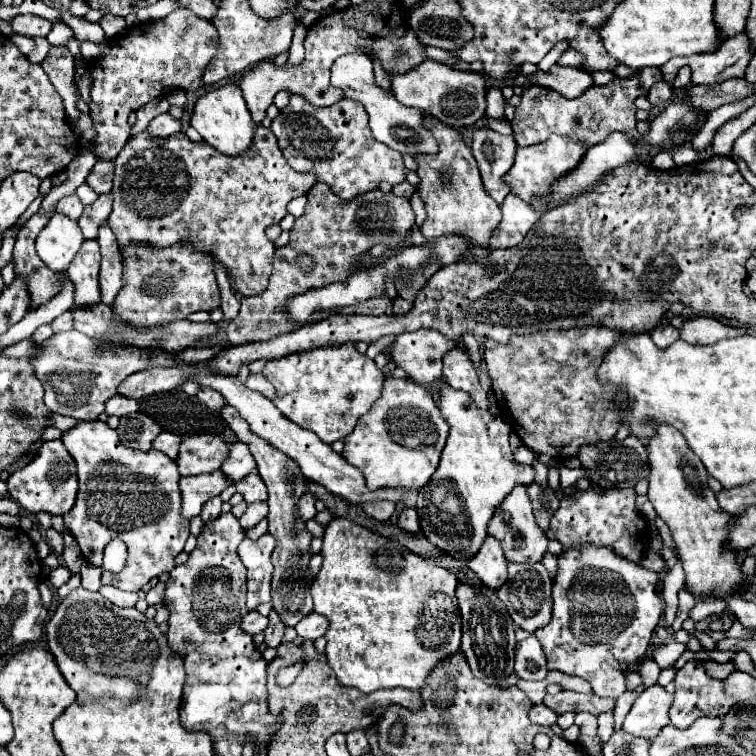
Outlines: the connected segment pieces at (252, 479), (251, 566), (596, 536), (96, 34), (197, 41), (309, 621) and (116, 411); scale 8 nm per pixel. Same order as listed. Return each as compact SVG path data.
M252 471L246 475L242 481L236 483L236 491L244 495L246 503L256 503L256 501L266 501L266 485L258 471Z
M268 533L262 535L258 541L244 539L238 547L238 555L248 569L246 605L250 611L270 601L270 575L272 575L270 553L272 549L274 549L274 537Z
M592 489L578 493L574 499L564 497L558 511L550 521L546 533L548 539L558 539L564 547L574 547L582 543L606 545L630 561L640 561L638 557L638 511L636 511L636 491L634 489L608 489L602 495Z
M58 7L58 11L60 11L62 21L72 27L72 31L76 33L76 39L78 41L94 41L94 43L100 43L102 39L106 39L100 23L90 23L84 17L76 17L68 9L62 9L62 7Z
M178 7L176 11L172 11L164 19L158 19L158 21L152 21L152 23L138 23L138 25L130 27L124 35L120 33L118 37L114 37L110 41L110 51L102 59L98 59L90 65L90 71L92 71L92 77L94 77L92 105L90 105L90 117L94 119L94 127L96 127L96 137L94 137L96 149L94 149L94 153L102 159L108 159L108 161L116 159L116 155L124 147L124 141L130 135L128 113L140 109L142 105L146 105L148 101L152 101L156 97L166 97L174 89L182 89L182 91L198 89L202 85L202 81L200 81L202 69L214 57L216 47L218 47L216 27L208 19L196 17L186 7Z
M310 613L310 615L304 617L294 629L296 629L296 633L298 633L300 637L314 641L314 639L318 639L318 637L322 637L322 635L326 633L328 621L326 621L322 615L318 615L318 613Z
M118 393L112 395L108 401L106 401L106 413L108 415L128 415L128 413L134 413L138 411L138 401L136 399L130 399L130 397L120 397Z

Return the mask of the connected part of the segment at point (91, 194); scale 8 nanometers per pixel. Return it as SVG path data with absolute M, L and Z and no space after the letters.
M82 183L82 185L76 189L76 195L80 197L80 201L82 201L84 205L90 205L90 203L94 203L94 201L98 199L98 193L96 193L88 183Z

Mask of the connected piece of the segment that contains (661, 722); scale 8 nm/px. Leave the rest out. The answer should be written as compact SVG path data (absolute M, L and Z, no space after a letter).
M660 685L648 687L634 701L630 713L624 719L622 729L626 733L632 733L634 737L652 739L658 735L662 727L670 723L668 719L670 705L672 705L672 695L668 695L664 687Z

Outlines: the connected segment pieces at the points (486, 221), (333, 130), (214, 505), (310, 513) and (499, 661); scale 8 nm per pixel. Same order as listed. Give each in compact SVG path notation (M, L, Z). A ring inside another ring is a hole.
M424 115L424 123L428 125L428 129L432 129L432 135L438 141L438 153L434 153L434 155L424 153L420 157L414 157L416 165L418 165L416 173L420 177L418 193L420 193L422 201L426 203L426 213L428 213L428 219L424 221L420 231L428 241L448 235L448 233L462 235L474 247L470 259L484 263L484 261L488 261L486 259L488 237L490 237L492 229L502 219L500 205L486 193L482 179L480 179L478 163L472 155L470 147L460 137L458 129L452 129L450 125L436 121L436 117L432 117L432 115Z
M292 95L290 103L278 113L270 129L292 169L316 173L318 181L326 183L334 195L344 201L352 201L360 193L378 189L380 181L388 181L390 185L404 181L406 167L402 155L372 137L368 115L360 103L342 99L330 107L314 107L304 101L304 97Z
M212 497L212 499L204 505L204 509L202 509L202 513L200 513L202 521L204 521L204 523L208 523L210 519L216 519L216 517L220 515L220 507L222 507L220 497Z
M304 493L304 497L300 497L300 501L298 501L298 517L302 517L304 521L310 521L310 519L314 519L314 515L316 515L316 509L314 509L314 497L312 497L312 493Z
M458 583L456 597L462 615L462 649L468 657L468 663L474 675L486 685L500 685L514 671L514 621L504 609L504 603L498 599L494 589L478 583Z

